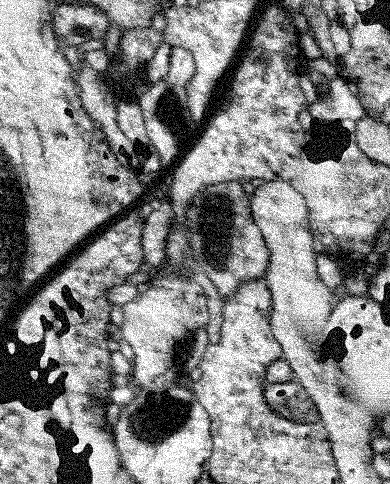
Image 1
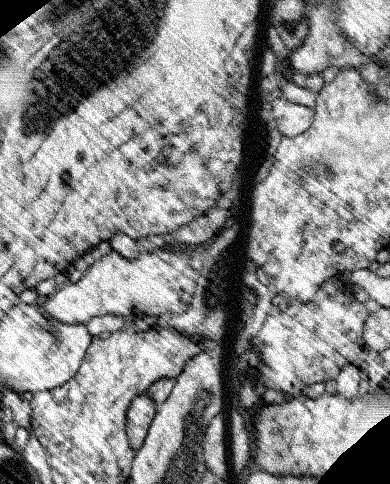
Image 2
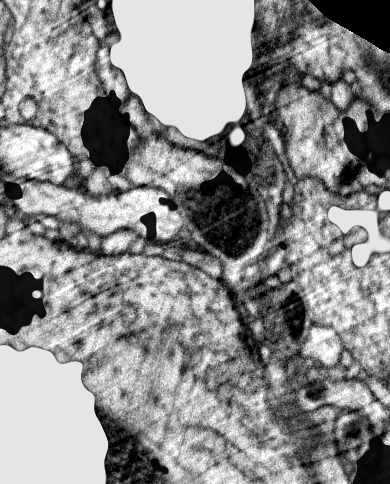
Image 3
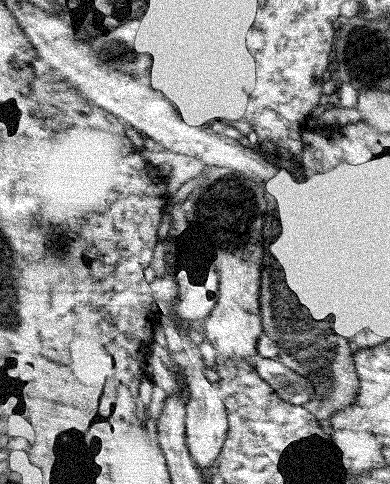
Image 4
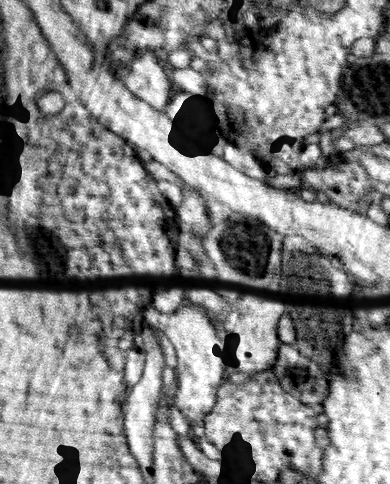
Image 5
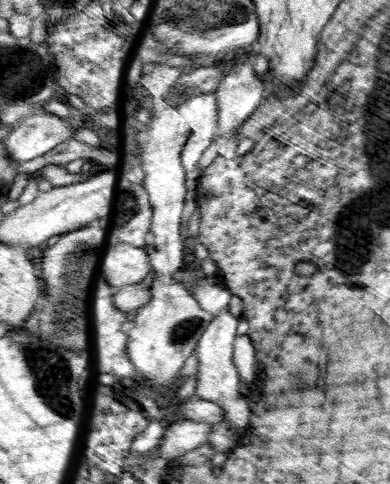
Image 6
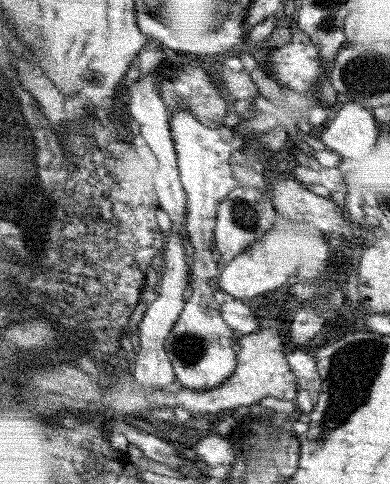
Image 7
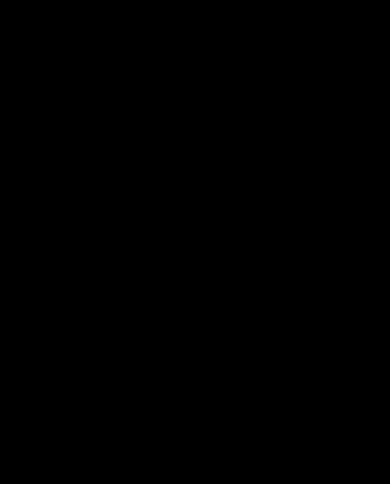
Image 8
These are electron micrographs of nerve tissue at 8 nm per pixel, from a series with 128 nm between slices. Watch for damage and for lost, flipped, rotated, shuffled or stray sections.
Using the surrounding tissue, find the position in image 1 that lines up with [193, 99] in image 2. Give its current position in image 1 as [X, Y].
[83, 180]

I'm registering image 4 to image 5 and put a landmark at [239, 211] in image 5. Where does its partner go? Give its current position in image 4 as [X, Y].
[229, 168]

